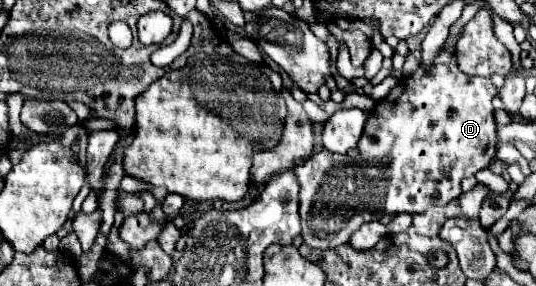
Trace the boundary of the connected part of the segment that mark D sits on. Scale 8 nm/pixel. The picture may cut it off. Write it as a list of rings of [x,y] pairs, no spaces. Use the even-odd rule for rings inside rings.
[[[445,47],[435,55],[429,71],[419,67],[413,75],[405,77],[391,89],[391,93],[381,99],[375,111],[369,115],[365,123],[365,131],[359,143],[359,157],[351,159],[347,155],[335,155],[331,151],[317,151],[303,163],[299,163],[293,173],[299,183],[299,199],[313,199],[313,219],[311,209],[301,209],[301,237],[309,247],[317,249],[335,249],[343,243],[349,243],[351,235],[363,225],[365,205],[373,205],[373,217],[381,217],[387,213],[421,213],[429,205],[445,205],[451,199],[459,197],[461,181],[465,177],[475,175],[477,171],[491,165],[497,153],[497,125],[495,125],[495,109],[491,99],[499,93],[499,89],[491,83],[491,79],[469,77],[457,67],[457,57],[449,53]],[[323,205],[323,211],[317,207]]]

